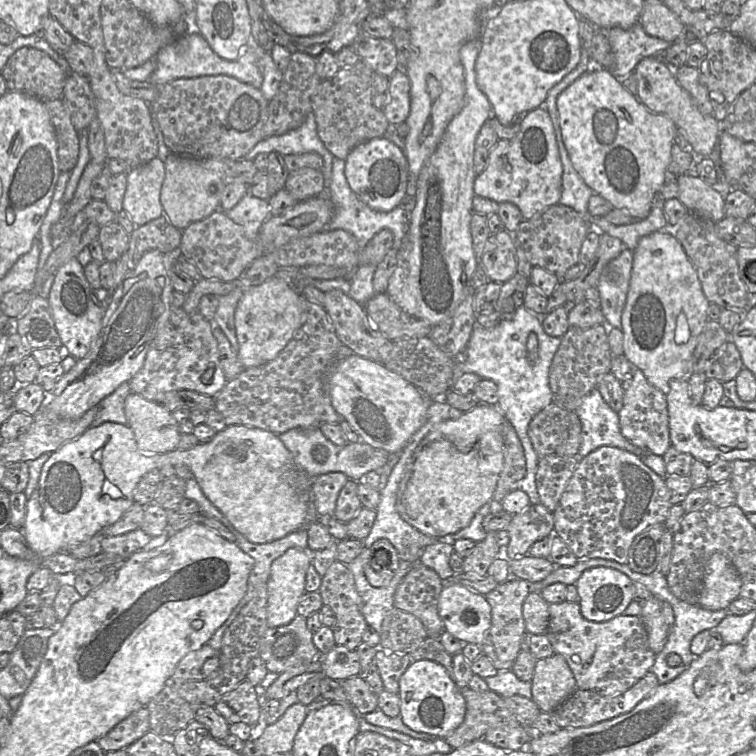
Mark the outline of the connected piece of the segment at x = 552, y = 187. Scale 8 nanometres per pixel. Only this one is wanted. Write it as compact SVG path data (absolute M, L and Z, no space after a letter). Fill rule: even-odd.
M537 107L526 114L518 133L511 139L498 140L490 152L484 171L474 182L474 196L497 203L516 205L524 220L559 204L562 190L562 164L553 124L545 109Z

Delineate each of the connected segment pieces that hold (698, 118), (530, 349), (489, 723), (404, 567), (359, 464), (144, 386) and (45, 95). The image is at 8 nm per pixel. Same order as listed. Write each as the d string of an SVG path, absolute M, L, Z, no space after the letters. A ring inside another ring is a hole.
M654 56L643 58L636 66L634 75L637 80L639 101L653 112L668 117L691 145L691 152L697 157L709 157L714 150L721 126L712 115L702 114L691 96L675 79L675 71Z
M522 305L510 318L501 318L492 328L481 327L475 322L465 347L466 361L454 361L452 385L465 373L477 374L497 385L498 408L513 425L526 459L526 474L518 481L518 489L527 493L532 505L540 503L536 487L539 459L529 436L529 424L544 407L554 403L549 386L549 370L560 342L561 338L546 334L541 326L541 318Z
M468 686L459 689L465 699L465 716L462 723L443 739L453 749L482 739L489 730L501 726L522 727L531 739L539 735L518 718L507 707L504 698L495 692L476 692Z
M364 546L362 552L347 566L354 576L355 587L362 600L362 614L366 624L380 634L385 615L394 607L395 590L403 577L411 570L414 562L400 560L399 569L390 583L384 587L374 587L364 574L364 566L369 556L370 549Z
M320 425L309 429L290 429L279 434L278 438L292 454L296 464L311 478L329 472L342 472L349 479L358 481L363 474L382 468L389 460L388 452L375 450L367 443L334 444L324 436Z
M198 311L190 314L188 320L175 327L175 337L170 345L149 347L143 366L128 382L131 391L143 398L161 403L166 394L178 390L193 390L215 397L227 382L220 366L217 340L212 334L213 321L205 319ZM207 369L214 370L209 383L202 381Z
M31 47L17 50L1 75L9 91L25 93L43 102L62 98L67 76L45 52Z

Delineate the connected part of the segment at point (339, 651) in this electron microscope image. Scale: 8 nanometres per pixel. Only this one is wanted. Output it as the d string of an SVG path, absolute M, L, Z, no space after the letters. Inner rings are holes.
M335 645L327 654L321 654L322 673L333 680L345 680L361 674L356 650Z

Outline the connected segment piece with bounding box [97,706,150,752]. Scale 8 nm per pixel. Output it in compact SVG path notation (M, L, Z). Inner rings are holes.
M142 707L100 737L97 742L104 752L125 748L150 731L149 720L148 707Z

